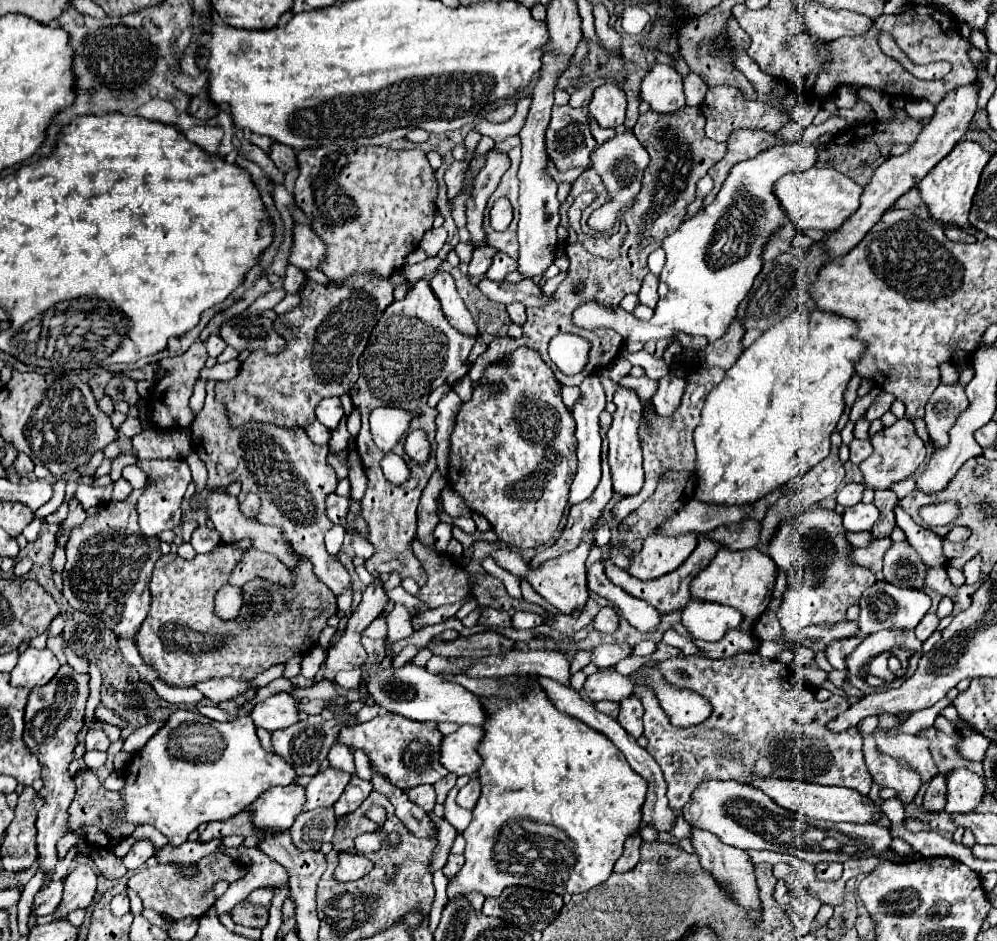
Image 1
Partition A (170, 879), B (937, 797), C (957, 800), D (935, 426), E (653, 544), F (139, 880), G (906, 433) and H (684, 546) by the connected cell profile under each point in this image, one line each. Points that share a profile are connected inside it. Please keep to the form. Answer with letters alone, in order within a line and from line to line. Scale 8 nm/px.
A F
B
C
D
E H
G

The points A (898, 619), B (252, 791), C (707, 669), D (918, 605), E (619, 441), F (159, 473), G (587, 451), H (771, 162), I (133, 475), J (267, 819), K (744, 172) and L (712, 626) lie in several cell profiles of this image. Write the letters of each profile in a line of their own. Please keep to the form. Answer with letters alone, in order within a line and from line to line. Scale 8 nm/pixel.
A D
B
C
E
F
G
H K
I
J
L

